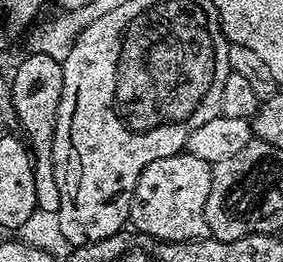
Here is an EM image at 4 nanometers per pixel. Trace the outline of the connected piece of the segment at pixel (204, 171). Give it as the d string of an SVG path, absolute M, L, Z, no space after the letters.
M186 152L154 160L154 164L146 164L132 193L132 207L128 213L128 222L133 226L131 229L141 230L141 235L154 238L158 242L181 242L209 237L206 224L206 196L210 196L212 168L213 163L198 160L198 156L190 156Z

